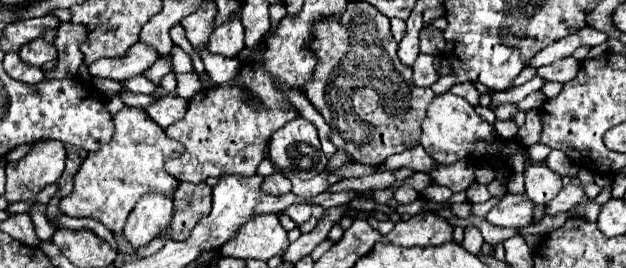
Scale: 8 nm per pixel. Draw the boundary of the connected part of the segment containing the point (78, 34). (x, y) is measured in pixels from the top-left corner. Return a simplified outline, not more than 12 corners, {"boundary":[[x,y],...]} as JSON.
{"boundary":[[65,22],[57,30],[57,66],[45,80],[73,78],[83,64],[79,44],[87,28]]}

